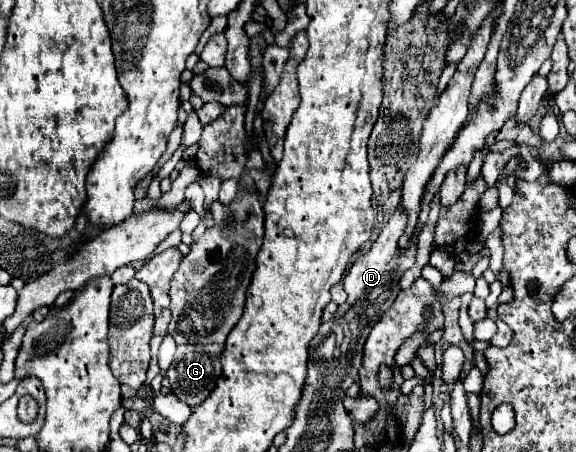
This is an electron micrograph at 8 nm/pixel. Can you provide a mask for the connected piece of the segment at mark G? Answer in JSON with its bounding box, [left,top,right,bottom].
[168,345,222,407]

